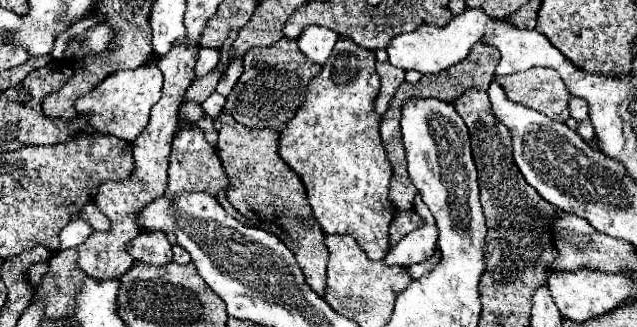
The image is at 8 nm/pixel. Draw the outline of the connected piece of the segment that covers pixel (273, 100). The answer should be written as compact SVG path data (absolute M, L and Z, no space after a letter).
M283 38L269 48L249 48L243 56L243 68L245 70L227 96L223 110L231 112L233 118L247 128L271 128L275 132L281 132L289 116L297 112L305 100L307 84L321 72L321 66L311 62L297 48L297 42L289 38Z

